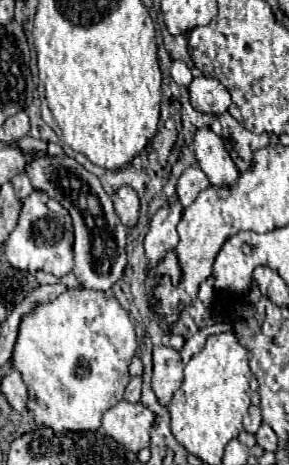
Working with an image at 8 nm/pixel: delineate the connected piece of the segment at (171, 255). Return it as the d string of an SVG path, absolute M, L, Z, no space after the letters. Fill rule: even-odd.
M169 251L167 257L159 263L157 273L155 273L155 279L159 279L161 275L169 275L173 283L179 281L179 277L181 277L181 269L179 269L179 263L177 263L177 255L175 255L175 251Z

